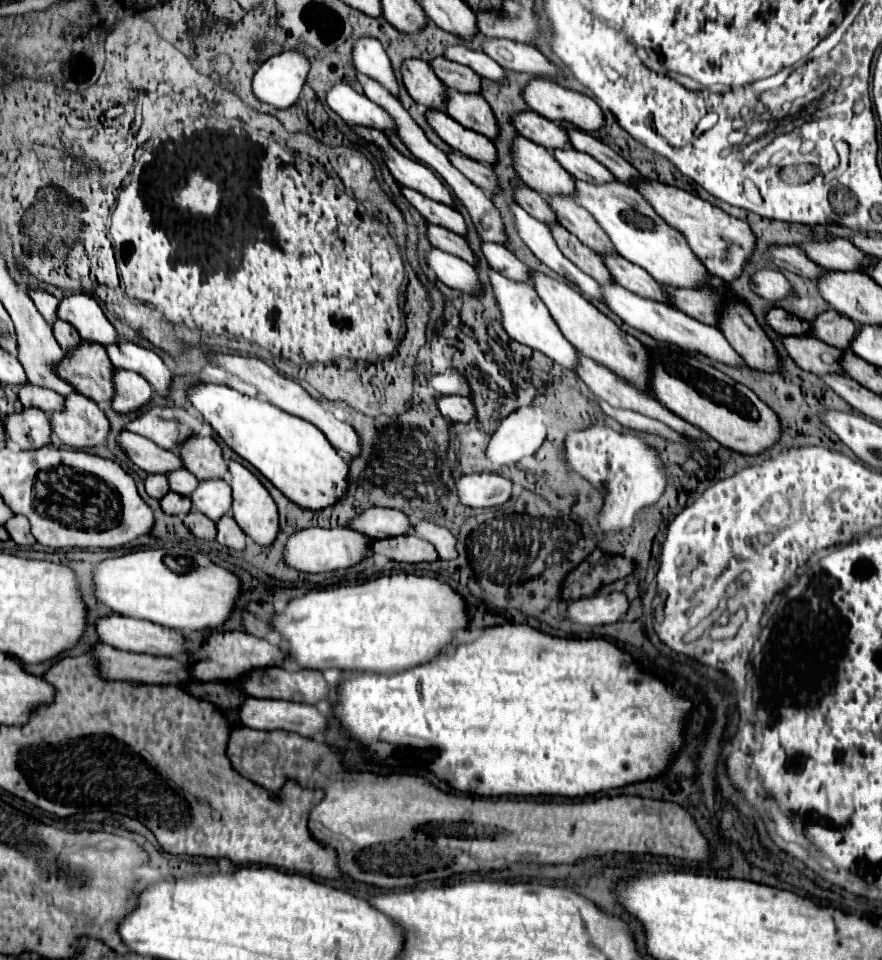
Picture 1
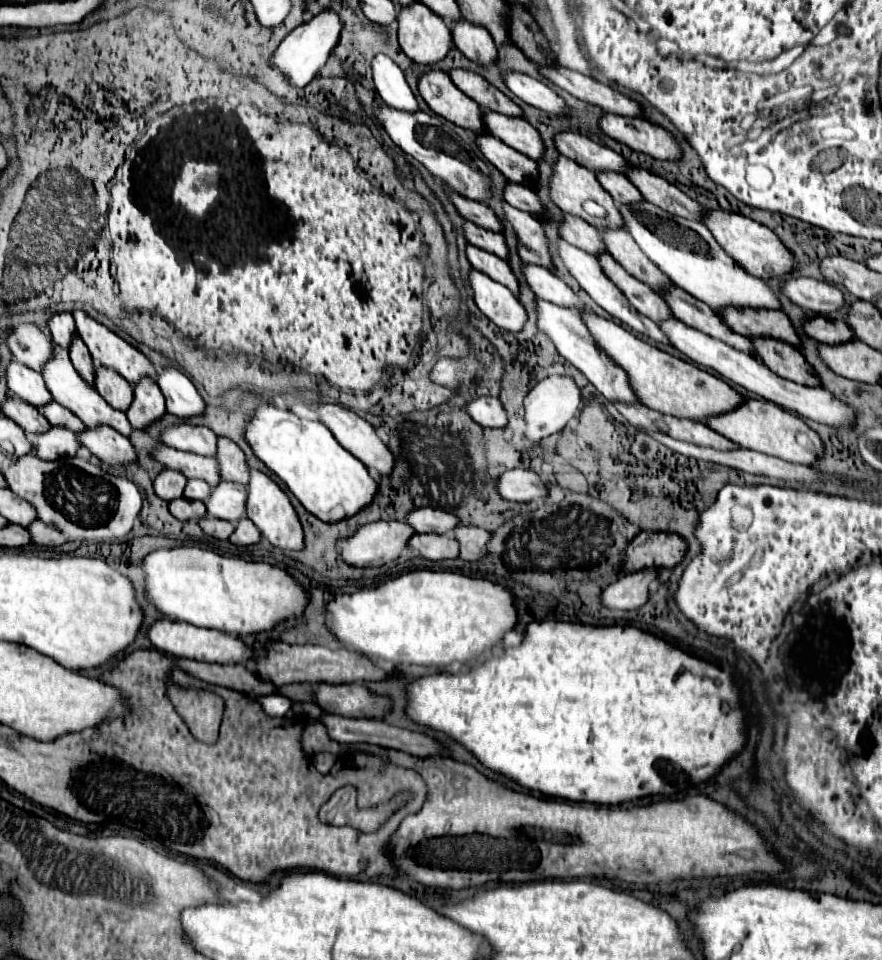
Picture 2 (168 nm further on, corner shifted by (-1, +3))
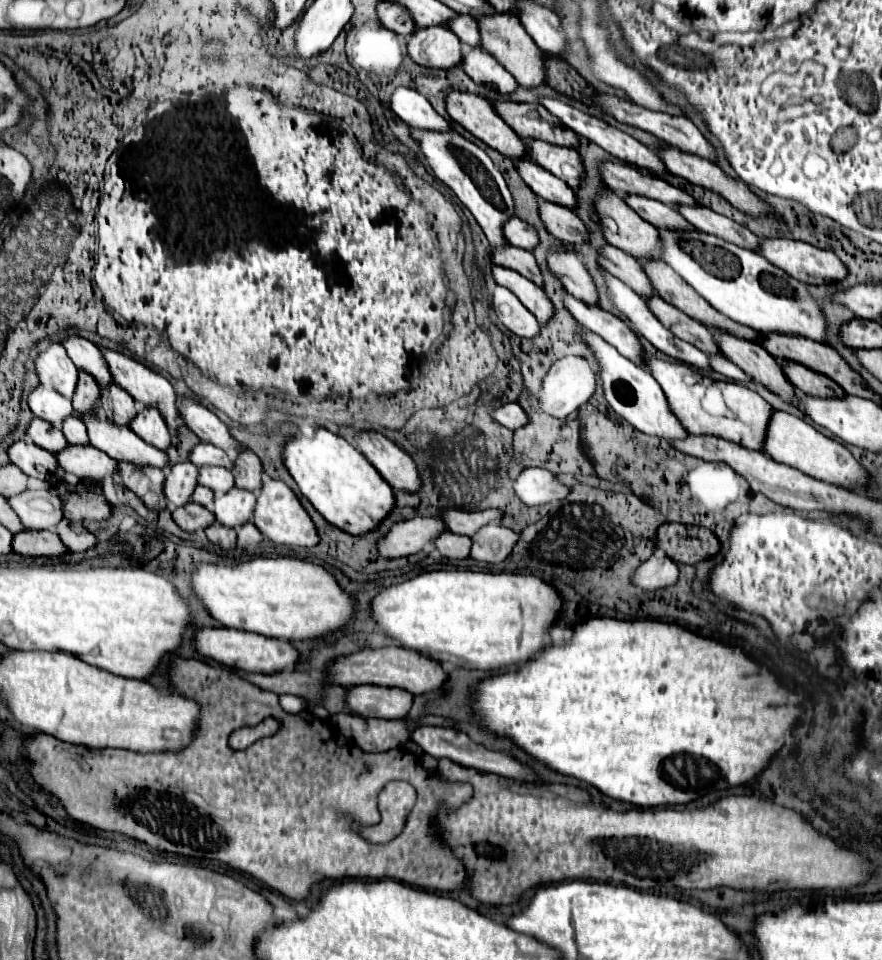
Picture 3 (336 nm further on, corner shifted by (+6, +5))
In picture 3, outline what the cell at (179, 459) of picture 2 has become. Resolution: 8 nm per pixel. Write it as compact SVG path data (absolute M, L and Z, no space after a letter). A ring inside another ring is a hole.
M215 465L197 467L197 483L213 489L215 493L229 491L235 485L231 479L231 471L225 467L215 467Z

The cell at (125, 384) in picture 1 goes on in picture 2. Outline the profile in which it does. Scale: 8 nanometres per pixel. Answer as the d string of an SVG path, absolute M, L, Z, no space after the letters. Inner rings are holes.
M142 379L134 385L134 403L126 411L134 429L148 429L166 413L166 403L160 387L152 379Z

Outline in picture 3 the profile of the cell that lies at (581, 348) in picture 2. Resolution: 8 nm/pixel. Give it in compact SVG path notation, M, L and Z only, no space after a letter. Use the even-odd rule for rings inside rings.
M577 325L575 333L591 349L591 353L593 353L593 357L597 361L597 367L599 367L599 379L601 379L605 399L613 407L613 411L617 415L621 415L635 429L639 429L639 431L643 431L647 435L657 435L661 439L681 439L683 435L687 435L683 431L683 427L679 427L677 419L667 411L665 395L663 395L659 383L655 383L655 379L651 379L651 375L647 375L647 369L637 367L635 363L631 363L615 347L611 347L605 339L591 333L583 325Z

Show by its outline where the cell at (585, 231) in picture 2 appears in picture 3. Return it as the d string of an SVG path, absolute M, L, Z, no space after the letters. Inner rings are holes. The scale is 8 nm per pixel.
M603 245L599 249L599 265L607 269L611 275L615 275L617 279L621 279L625 285L629 285L637 295L641 297L655 295L647 275L643 273L641 263L635 257L627 255L625 251L619 251L613 245Z

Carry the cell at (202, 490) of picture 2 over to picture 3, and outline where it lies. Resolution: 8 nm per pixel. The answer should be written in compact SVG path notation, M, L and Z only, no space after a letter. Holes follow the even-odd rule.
M197 487L195 491L193 491L193 497L191 497L195 503L199 503L199 505L203 505L203 507L211 507L211 499L213 499L213 491L211 489L207 489L207 487Z

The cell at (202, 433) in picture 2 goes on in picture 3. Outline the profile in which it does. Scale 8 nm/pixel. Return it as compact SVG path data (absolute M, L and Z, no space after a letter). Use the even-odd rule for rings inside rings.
M205 441L197 443L197 445L191 449L189 461L191 461L193 465L199 465L199 467L201 467L201 465L221 465L221 467L231 469L231 459L229 459L229 455L227 455L223 449L215 447L213 443L205 443Z

